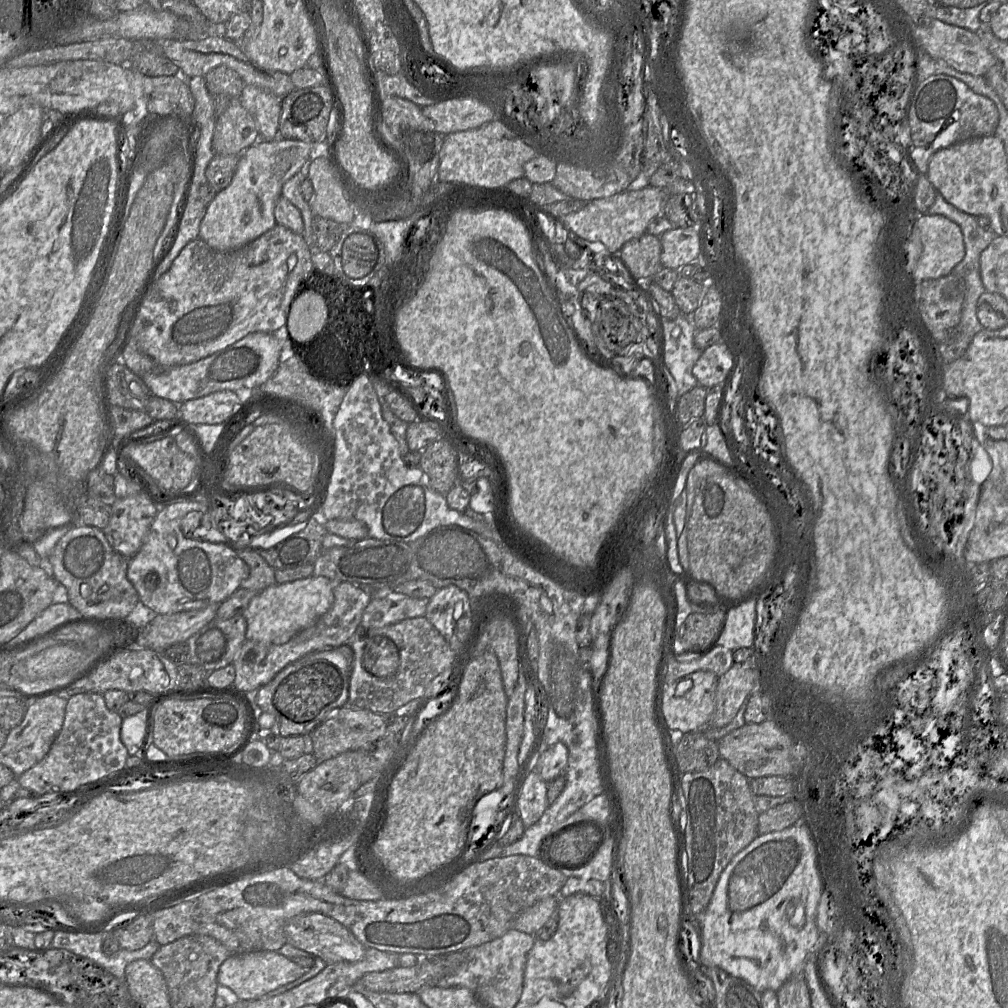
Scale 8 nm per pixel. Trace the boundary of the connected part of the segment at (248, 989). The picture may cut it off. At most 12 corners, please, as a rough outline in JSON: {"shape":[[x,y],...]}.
{"shape":[[278,951],[230,954],[217,981],[259,999],[309,968]]}

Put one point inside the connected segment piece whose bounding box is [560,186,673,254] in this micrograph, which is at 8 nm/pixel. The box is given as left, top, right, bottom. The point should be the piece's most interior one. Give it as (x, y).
(612, 221)

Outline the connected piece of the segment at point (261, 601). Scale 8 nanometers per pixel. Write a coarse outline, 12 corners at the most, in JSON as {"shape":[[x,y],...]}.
{"shape":[[334,582],[275,584],[243,612],[246,640],[281,645],[334,602]]}

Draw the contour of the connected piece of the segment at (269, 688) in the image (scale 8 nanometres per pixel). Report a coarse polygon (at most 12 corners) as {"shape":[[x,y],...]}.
{"shape":[[349,644],[315,651],[258,688],[271,733],[312,733],[348,700]]}

